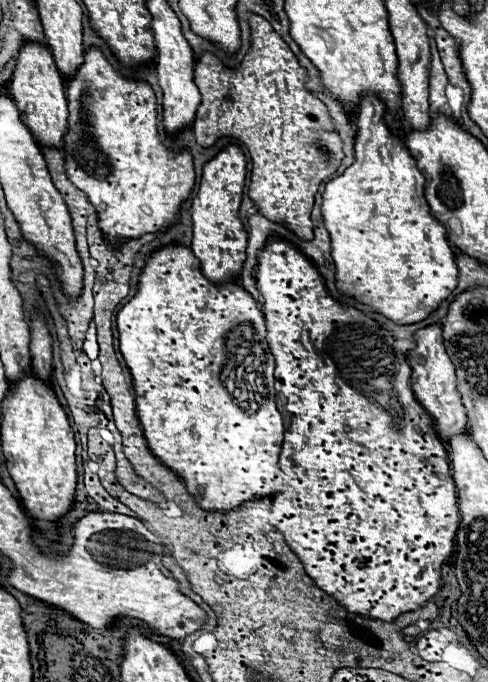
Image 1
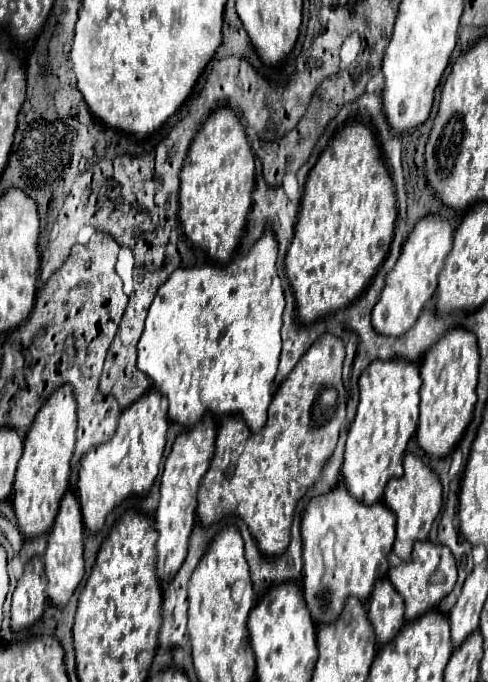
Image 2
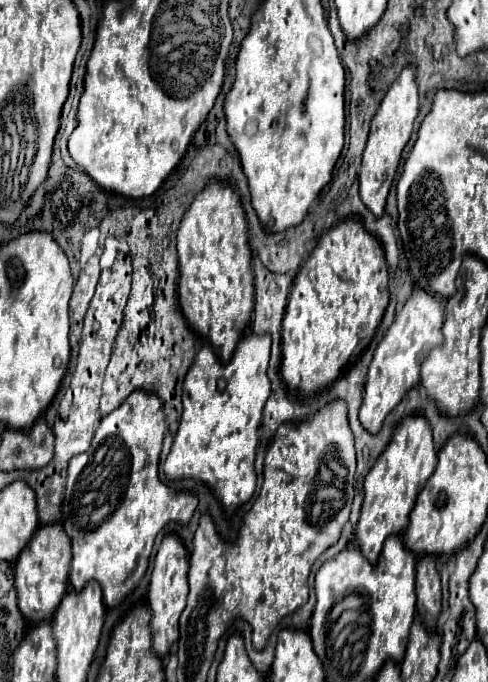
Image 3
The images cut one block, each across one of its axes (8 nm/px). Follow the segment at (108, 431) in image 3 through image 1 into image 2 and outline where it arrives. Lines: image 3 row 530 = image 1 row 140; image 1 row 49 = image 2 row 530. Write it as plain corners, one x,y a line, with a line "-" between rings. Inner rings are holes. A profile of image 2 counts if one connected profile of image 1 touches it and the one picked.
150,388
138,402
124,408
116,434
112,440
94,446
78,468
78,502
82,508
84,524
90,532
98,532
104,526
108,512
130,494
148,494
158,472
164,454
168,430
168,402
160,390

